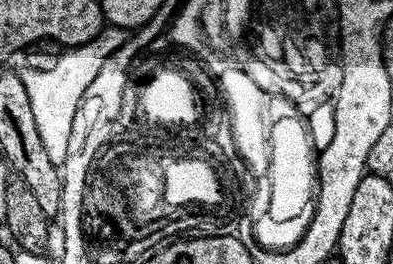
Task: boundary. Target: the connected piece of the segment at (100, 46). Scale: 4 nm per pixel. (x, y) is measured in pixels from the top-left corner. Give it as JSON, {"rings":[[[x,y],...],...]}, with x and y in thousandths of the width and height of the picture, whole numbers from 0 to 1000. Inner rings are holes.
{"rings":[[[265,98],[226,159],[173,178],[145,220],[145,250],[112,273],[76,265],[56,277],[59,337],[74,356],[74,402],[84,402],[84,447],[94,462],[94,508],[115,538],[115,572],[135,617],[160,625],[176,598],[181,561],[181,481],[191,470],[191,436],[201,424],[201,390],[219,348],[234,345],[237,295],[257,273],[257,250],[323,152],[326,110]]]}

